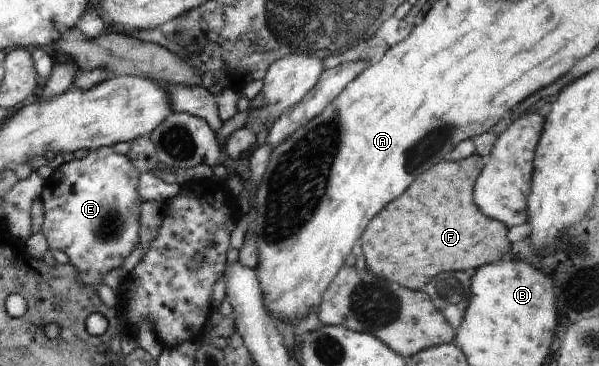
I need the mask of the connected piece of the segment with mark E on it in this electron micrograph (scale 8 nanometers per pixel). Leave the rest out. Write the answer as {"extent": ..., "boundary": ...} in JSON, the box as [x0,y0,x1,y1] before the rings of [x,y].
{"extent":[38,146,143,289],"boundary":[[[112,146],[88,152],[83,159],[75,158],[69,163],[58,165],[55,172],[43,180],[38,199],[45,208],[45,221],[40,233],[47,238],[49,248],[67,254],[69,263],[78,270],[84,284],[97,289],[99,283],[103,283],[103,277],[113,269],[121,268],[123,261],[138,247],[140,208],[143,202],[138,193],[140,172],[128,155],[117,153]]]}

